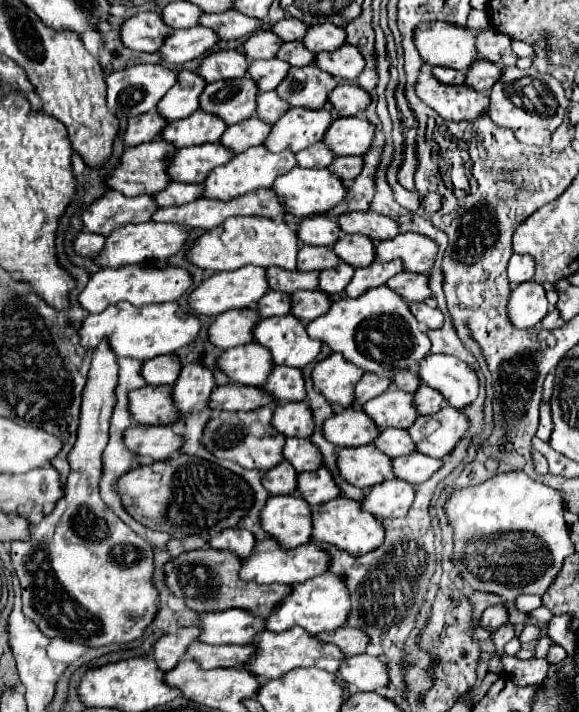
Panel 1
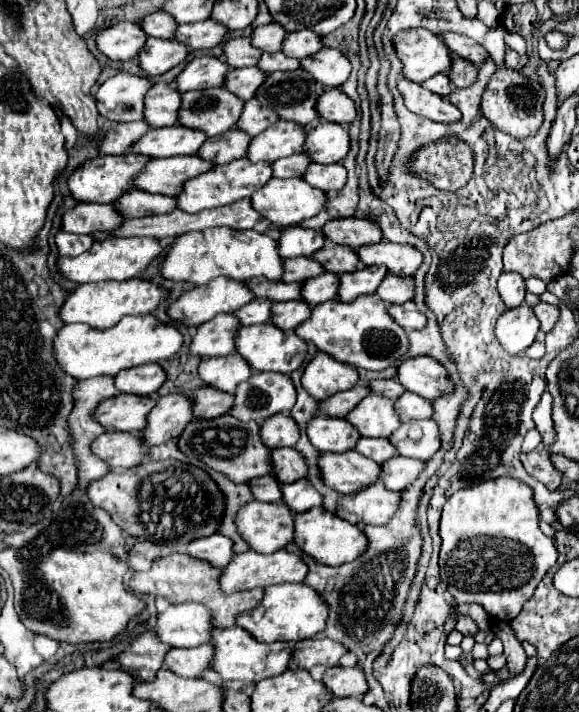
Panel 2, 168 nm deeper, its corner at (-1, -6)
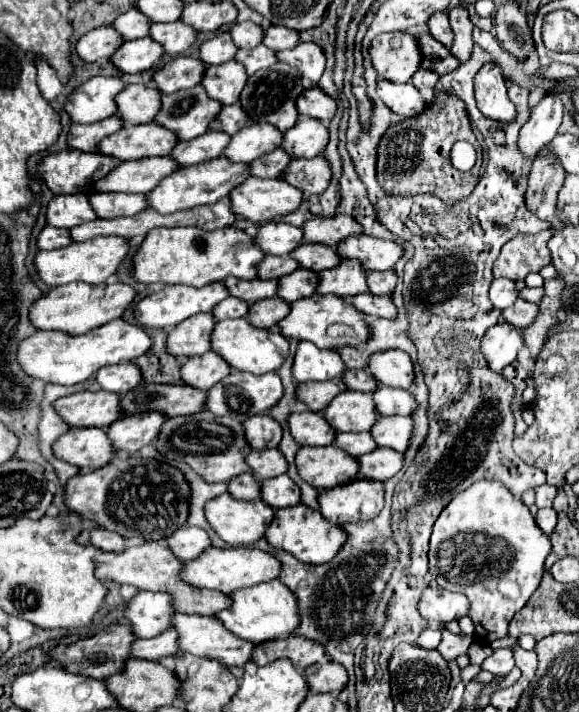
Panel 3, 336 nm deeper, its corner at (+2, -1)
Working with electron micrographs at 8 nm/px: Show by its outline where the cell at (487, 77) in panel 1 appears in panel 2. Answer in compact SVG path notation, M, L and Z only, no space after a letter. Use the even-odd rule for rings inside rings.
M456 56L454 62L452 62L452 70L448 72L448 76L452 78L452 84L456 88L468 88L468 86L472 86L476 82L478 68L472 62Z

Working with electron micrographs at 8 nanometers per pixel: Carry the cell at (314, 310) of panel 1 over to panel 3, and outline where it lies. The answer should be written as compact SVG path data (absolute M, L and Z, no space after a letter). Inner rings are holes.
M273 297L265 301L255 301L253 305L249 305L247 319L257 329L269 329L277 325L287 315L287 311L289 311L289 303L281 301L279 297Z

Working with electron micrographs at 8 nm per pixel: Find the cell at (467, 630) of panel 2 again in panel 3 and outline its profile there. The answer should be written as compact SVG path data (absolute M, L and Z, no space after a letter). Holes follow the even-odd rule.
M427 587L419 599L419 613L429 623L453 621L469 611L469 601L461 593L451 593L439 587Z

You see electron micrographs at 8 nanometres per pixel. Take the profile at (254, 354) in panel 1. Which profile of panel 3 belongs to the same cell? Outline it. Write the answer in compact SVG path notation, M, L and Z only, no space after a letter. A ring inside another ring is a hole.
M207 351L203 355L189 357L181 367L181 381L195 389L211 389L217 381L229 375L229 365L217 357L217 353Z

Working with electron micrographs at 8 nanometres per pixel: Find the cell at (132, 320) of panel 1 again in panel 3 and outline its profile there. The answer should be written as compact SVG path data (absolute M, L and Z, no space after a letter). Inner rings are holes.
M113 319L101 327L95 327L83 335L69 337L65 333L45 333L37 331L31 337L19 341L17 363L21 371L33 379L55 385L77 385L93 377L97 369L113 363L127 363L151 347L151 337L137 325L125 323L123 319Z

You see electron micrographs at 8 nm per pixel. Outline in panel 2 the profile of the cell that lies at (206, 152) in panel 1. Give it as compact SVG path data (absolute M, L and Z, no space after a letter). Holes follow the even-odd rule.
M188 156L188 158L154 158L148 162L144 172L136 178L136 188L146 192L158 192L176 196L184 188L184 182L212 170L212 162L200 158L200 156Z

